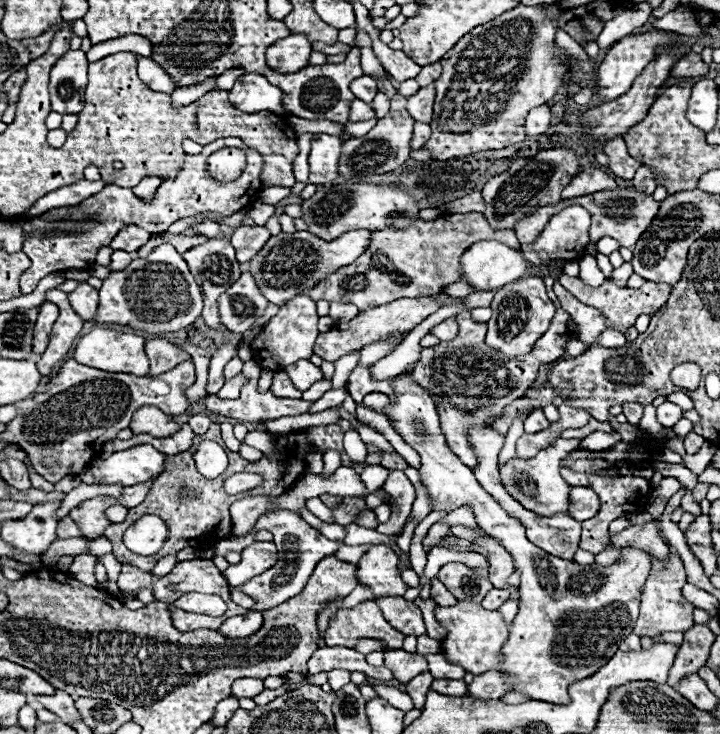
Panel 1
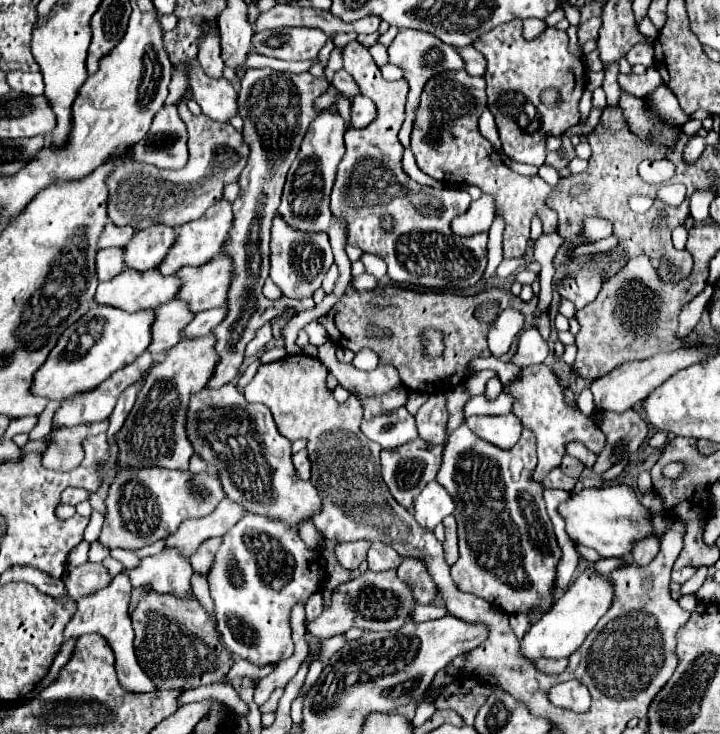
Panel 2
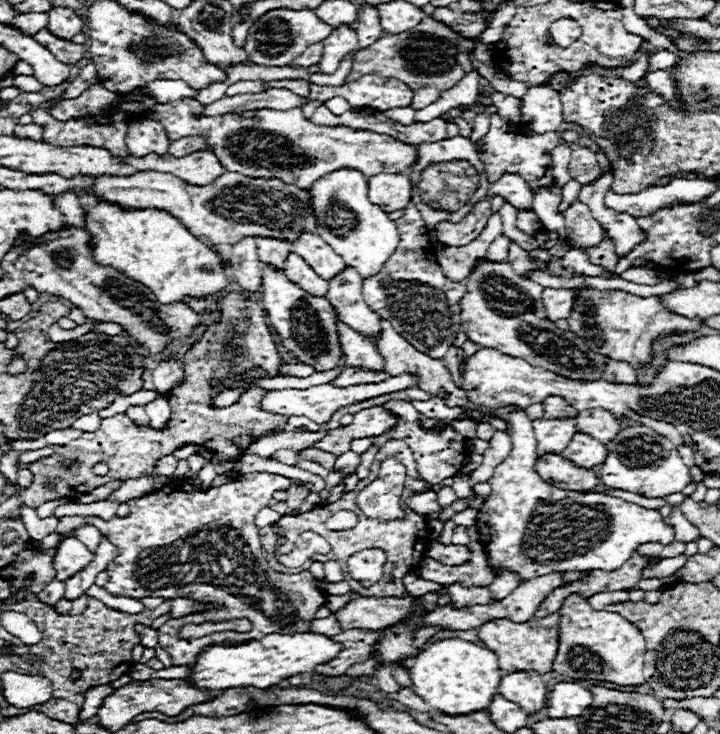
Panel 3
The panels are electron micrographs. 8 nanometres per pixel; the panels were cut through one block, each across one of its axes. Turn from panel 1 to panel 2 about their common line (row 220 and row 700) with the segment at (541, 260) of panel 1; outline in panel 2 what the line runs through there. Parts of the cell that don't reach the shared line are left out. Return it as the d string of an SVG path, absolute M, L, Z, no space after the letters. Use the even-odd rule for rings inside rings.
M580 682L556 684L548 692L548 700L554 706L566 708L572 712L586 712L590 708L590 694L588 694L586 686L582 686Z

